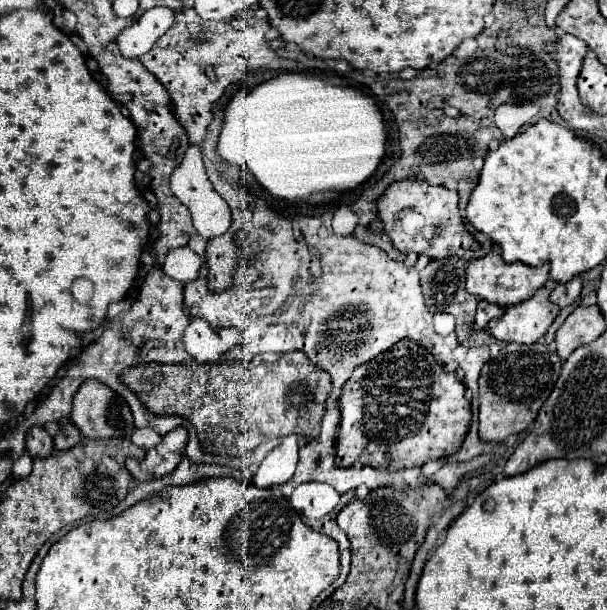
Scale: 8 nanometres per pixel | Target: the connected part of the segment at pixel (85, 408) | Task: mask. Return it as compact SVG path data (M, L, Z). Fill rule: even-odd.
M96 378L84 380L84 384L78 388L78 392L74 396L70 420L88 438L112 438L112 436L130 438L130 434L134 430L132 412L128 408L126 400L120 394L116 394L112 388L108 388L106 384L98 382Z

